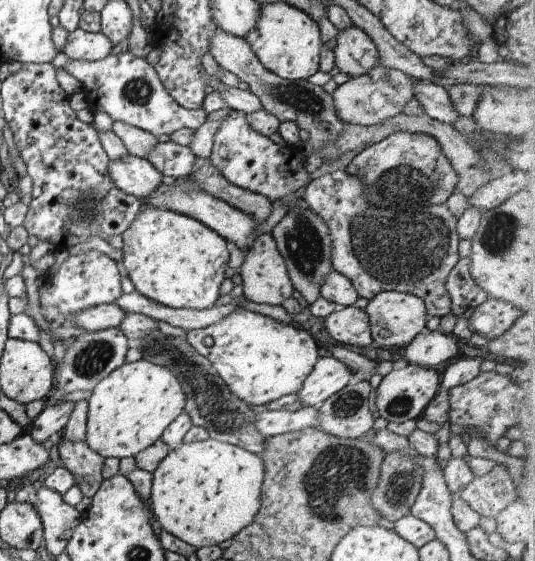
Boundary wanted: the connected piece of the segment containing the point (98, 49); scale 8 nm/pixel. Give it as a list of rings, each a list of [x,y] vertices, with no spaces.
[[[77,27],[67,36],[67,44],[63,52],[69,60],[98,61],[111,55],[114,44],[105,34],[87,32]]]

